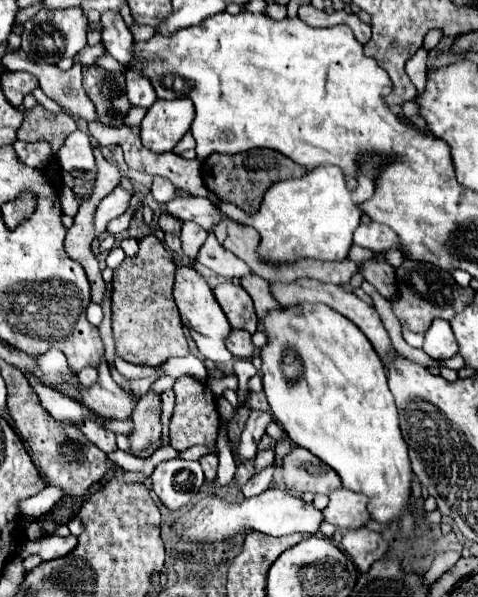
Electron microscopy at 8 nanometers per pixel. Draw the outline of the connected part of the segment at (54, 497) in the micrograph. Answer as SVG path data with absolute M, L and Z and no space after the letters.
M46 487L44 491L40 491L38 495L30 497L30 499L24 499L20 503L20 509L22 509L22 515L30 515L34 519L40 519L42 515L46 515L60 499L64 497L64 491L60 491L60 487Z

